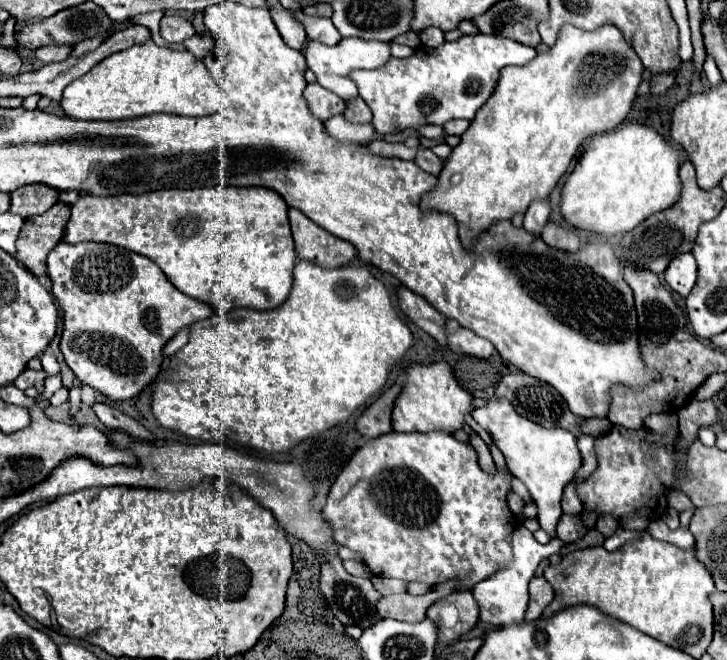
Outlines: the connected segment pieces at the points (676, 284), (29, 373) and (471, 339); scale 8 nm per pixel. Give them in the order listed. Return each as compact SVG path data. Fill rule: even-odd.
M693 254L675 256L675 260L671 260L671 264L665 270L665 280L675 292L687 296L697 280L697 262Z
M25 369L14 381L14 386L21 390L34 386L38 389L38 394L41 394L45 378L47 378L47 374L43 369L39 371Z
M457 328L455 332L449 332L449 350L477 358L489 358L495 352L495 346L467 328Z

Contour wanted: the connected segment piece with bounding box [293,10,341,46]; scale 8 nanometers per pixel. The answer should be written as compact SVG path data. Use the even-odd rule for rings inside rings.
M293 12L295 18L305 26L305 32L307 32L307 38L309 40L317 40L317 42L323 42L323 44L337 44L341 40L341 34L339 30L335 28L335 24L331 22L331 18L315 18L315 16L303 16L303 12Z

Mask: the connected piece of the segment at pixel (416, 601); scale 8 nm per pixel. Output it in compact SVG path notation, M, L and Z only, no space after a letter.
M455 580L439 584L437 590L425 594L425 596L411 596L411 594L389 594L383 596L383 600L377 603L377 613L380 618L403 620L403 622L419 622L427 618L427 608L439 600L441 596L447 596L457 586Z

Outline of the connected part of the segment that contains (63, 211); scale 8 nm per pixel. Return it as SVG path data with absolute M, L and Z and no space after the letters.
M57 202L45 214L27 218L15 242L17 246L15 260L17 262L21 260L21 264L27 270L31 270L47 288L49 288L49 274L45 260L47 254L63 240L63 232L69 218L71 218L71 206L65 202Z

